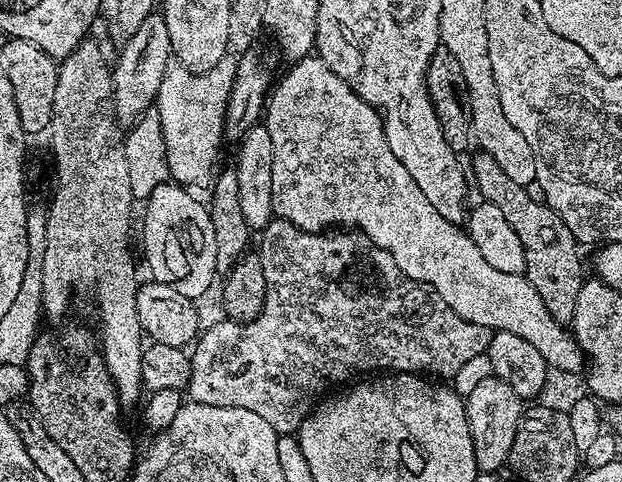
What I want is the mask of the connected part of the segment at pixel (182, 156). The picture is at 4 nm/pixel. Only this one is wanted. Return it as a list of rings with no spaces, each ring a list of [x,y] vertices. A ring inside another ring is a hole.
[[[229,54],[205,72],[191,72],[186,70],[186,66],[172,62],[162,78],[162,86],[158,86],[154,111],[162,122],[162,138],[166,138],[168,174],[175,183],[189,190],[208,190],[216,183],[221,163],[220,144],[225,143],[224,119],[236,77],[236,62],[237,57]]]

